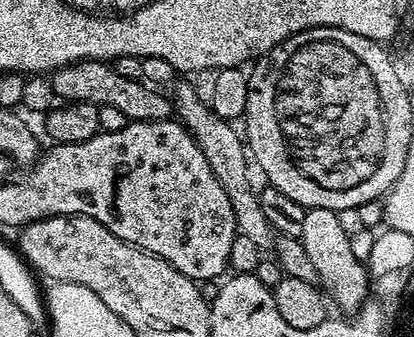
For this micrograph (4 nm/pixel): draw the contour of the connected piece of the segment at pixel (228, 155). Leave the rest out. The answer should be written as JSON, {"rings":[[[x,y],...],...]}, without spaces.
{"rings":[[[192,85],[177,87],[176,95],[174,94],[174,113],[180,124],[188,128],[189,135],[196,140],[198,147],[202,147],[202,155],[206,155],[206,163],[210,163],[210,171],[214,171],[218,183],[222,183],[222,191],[226,191],[234,207],[238,232],[246,235],[246,239],[252,240],[253,243],[258,243],[261,251],[271,250],[274,245],[274,230],[266,215],[262,215],[257,190],[255,188],[252,190],[252,181],[248,178],[250,157],[237,126],[220,118],[213,109],[209,108],[209,102],[203,96],[200,98]]]}

